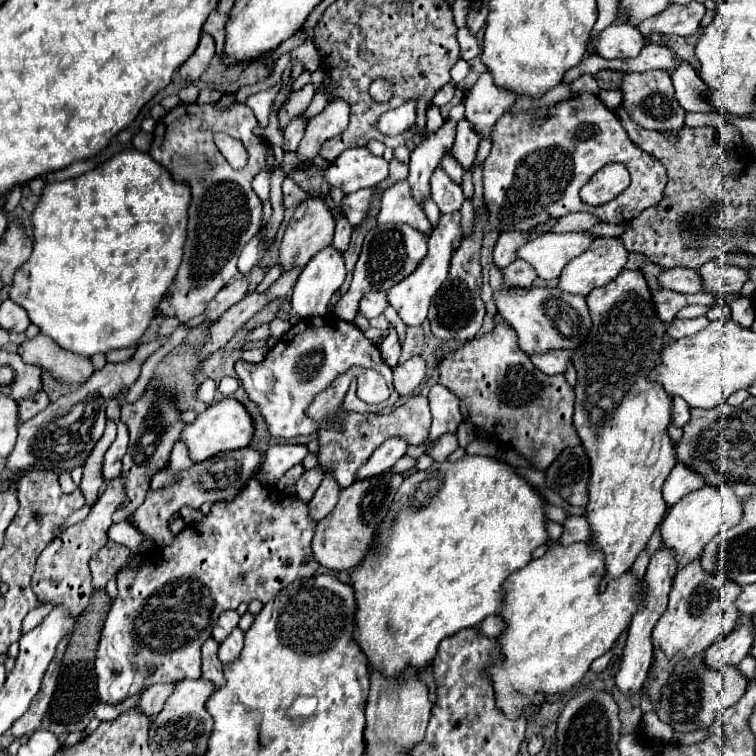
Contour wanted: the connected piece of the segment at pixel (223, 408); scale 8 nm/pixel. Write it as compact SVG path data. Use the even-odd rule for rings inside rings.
M226 397L220 403L210 405L204 413L200 413L194 423L188 423L180 437L188 445L190 457L194 461L204 461L208 457L214 457L216 453L222 453L222 451L248 447L254 437L254 419L250 417L246 407L238 399Z

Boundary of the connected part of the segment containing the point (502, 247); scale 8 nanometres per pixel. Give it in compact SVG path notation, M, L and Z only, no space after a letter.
M512 231L512 233L502 233L496 241L494 247L494 263L504 269L506 265L510 265L512 261L516 261L516 251L518 247L522 247L526 241L530 239L530 233L524 231Z

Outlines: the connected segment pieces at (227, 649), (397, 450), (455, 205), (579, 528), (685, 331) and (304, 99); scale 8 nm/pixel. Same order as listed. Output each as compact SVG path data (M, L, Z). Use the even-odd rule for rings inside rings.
M234 629L234 633L224 643L220 643L220 651L218 651L220 661L224 665L234 663L240 657L242 647L244 647L244 631L242 629Z
M390 437L386 439L370 457L370 461L358 471L356 479L368 479L368 477L376 477L380 473L384 473L386 469L390 469L400 457L406 455L406 441L402 441L402 437Z
M440 167L434 171L430 187L432 187L432 201L438 205L440 213L454 213L462 207L464 201L462 187L454 183Z
M568 517L564 523L564 533L560 537L562 545L572 545L576 541L590 541L592 539L592 531L590 531L590 523L586 517Z
M696 317L696 319L674 319L668 327L668 335L676 341L682 337L690 337L694 333L698 333L700 329L704 329L708 325L706 317Z
M310 81L302 89L290 93L288 105L280 111L280 129L284 129L288 125L288 121L298 115L298 111L304 111L310 105L310 101L314 97L314 91L316 91L316 85Z

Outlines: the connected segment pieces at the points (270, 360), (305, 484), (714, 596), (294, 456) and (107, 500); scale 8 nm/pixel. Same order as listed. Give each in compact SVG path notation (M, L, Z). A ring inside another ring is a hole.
M312 317L296 323L264 357L262 363L248 363L244 359L236 361L234 371L242 381L248 397L260 403L260 411L268 423L268 429L276 437L298 437L312 435L318 431L318 423L306 415L310 401L322 393L338 375L348 371L352 365L368 367L378 371L388 387L390 397L380 405L368 405L358 397L346 401L348 411L356 413L376 413L386 407L392 407L398 401L398 393L392 385L392 369L384 363L378 347L366 339L366 335L352 323L338 321L336 317Z
M314 467L314 469L308 469L296 483L296 495L302 499L302 501L310 501L312 495L316 493L318 485L322 483L324 479L324 469L322 467Z
M700 559L690 561L690 565L684 565L672 583L670 601L666 613L658 619L654 631L652 631L652 643L654 643L654 663L652 673L654 677L648 681L650 699L660 699L660 687L664 685L672 665L680 657L694 657L696 653L702 653L718 639L726 637L738 623L738 609L734 601L738 599L738 593L742 593L742 587L734 581L722 581L722 587L714 589L714 583L708 583L708 573L702 569Z
M274 445L274 447L270 447L266 451L266 457L264 457L262 465L258 467L256 479L262 481L262 485L272 487L274 483L278 483L278 479L288 469L302 463L306 453L308 453L306 445Z
M118 475L108 481L106 491L98 497L96 505L90 509L88 517L72 527L68 527L60 537L56 537L38 557L32 587L40 601L52 601L54 605L66 605L72 615L78 615L86 609L90 597L92 597L92 577L88 569L88 561L94 553L102 549L102 545L108 543L108 529L112 525L112 515L122 507L126 501L126 485L124 475Z

